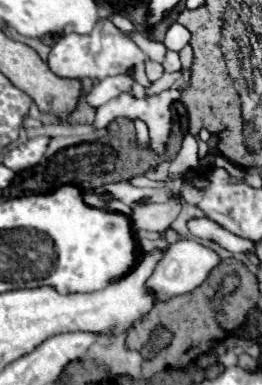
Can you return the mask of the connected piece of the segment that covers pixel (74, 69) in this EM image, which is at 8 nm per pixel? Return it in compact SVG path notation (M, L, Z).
M104 21L94 27L90 35L64 35L54 43L50 55L48 55L48 67L58 77L68 79L106 79L110 75L118 75L124 71L118 71L118 59L132 59L130 65L144 65L146 55L140 51L140 47L126 35L122 35L112 23Z

